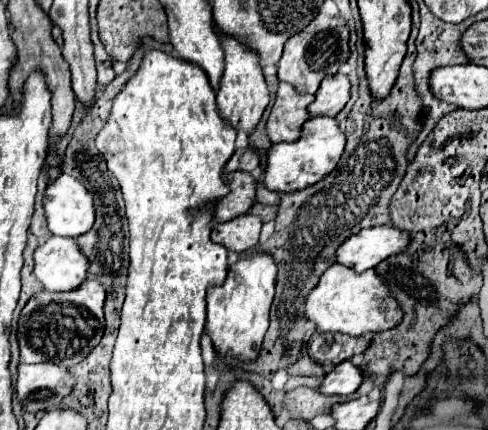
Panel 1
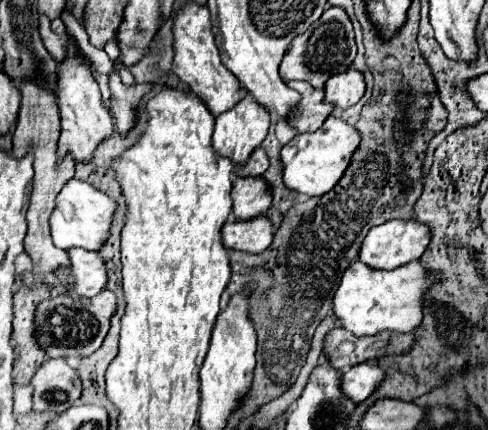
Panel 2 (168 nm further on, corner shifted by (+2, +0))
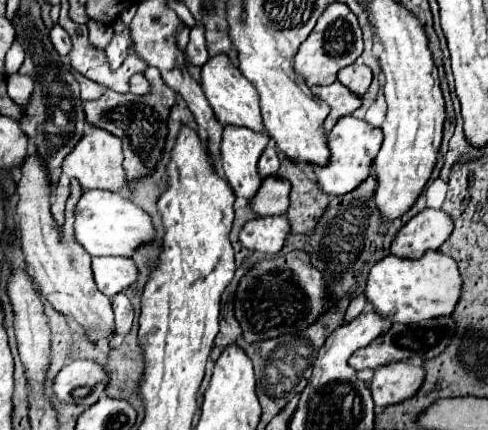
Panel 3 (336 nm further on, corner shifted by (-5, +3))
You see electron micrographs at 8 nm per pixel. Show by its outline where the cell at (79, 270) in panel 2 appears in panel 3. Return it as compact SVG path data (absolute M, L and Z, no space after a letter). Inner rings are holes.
M93 257L93 275L97 287L113 297L137 281L137 267L133 259L125 257Z

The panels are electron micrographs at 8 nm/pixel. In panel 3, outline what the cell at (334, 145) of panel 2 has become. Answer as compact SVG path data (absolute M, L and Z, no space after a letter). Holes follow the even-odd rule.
M353 115L339 119L339 123L329 133L329 149L331 149L329 165L325 165L325 167L315 165L315 169L313 169L313 173L317 175L319 187L329 195L345 195L345 193L353 191L357 185L361 185L361 181L365 181L369 177L371 163L373 163L375 155L379 153L381 141L383 141L381 129L369 125L367 121L357 119Z

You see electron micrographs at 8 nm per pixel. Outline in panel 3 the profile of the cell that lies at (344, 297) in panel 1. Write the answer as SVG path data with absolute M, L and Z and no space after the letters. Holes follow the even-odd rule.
M427 251L419 259L403 259L389 255L379 261L367 279L365 295L377 313L395 313L395 323L419 323L433 317L451 315L461 297L461 275L455 259L441 251Z

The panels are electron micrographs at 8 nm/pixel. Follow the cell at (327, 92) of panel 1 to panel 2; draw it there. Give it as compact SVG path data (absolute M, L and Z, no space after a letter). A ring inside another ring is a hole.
M346 70L342 74L332 76L326 82L326 100L330 104L336 104L338 110L346 110L350 106L354 106L362 94L364 94L364 76L358 70Z

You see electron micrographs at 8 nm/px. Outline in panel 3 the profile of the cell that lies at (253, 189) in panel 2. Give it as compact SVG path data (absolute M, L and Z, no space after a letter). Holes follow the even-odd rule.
M267 177L263 179L259 191L249 201L249 207L257 215L281 215L287 213L289 207L289 189L291 183L283 177Z

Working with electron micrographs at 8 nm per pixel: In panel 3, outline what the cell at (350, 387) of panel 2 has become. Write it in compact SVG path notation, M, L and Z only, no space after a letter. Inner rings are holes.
M391 363L375 369L375 377L369 385L377 407L387 407L411 399L423 385L425 369L413 363Z

